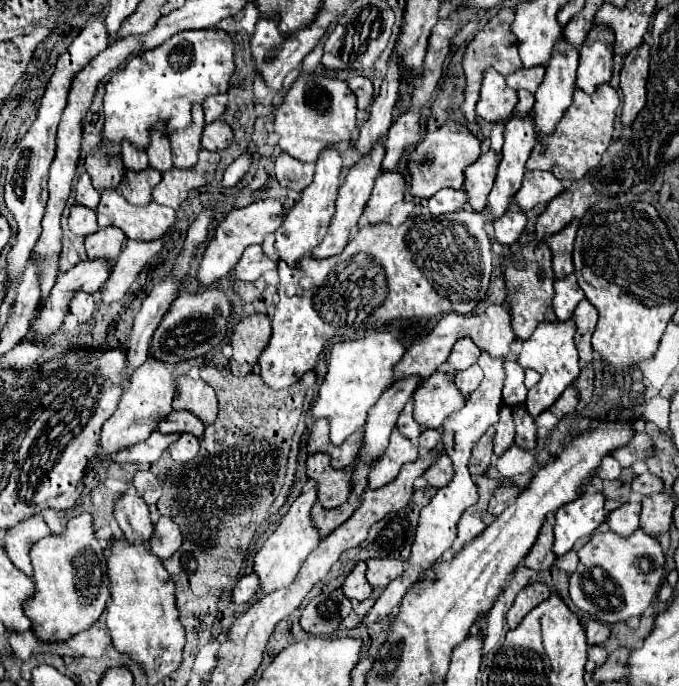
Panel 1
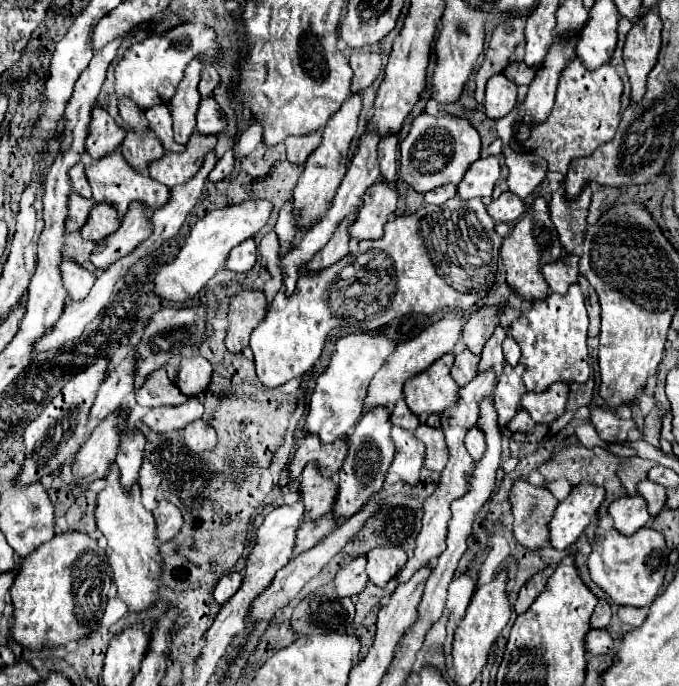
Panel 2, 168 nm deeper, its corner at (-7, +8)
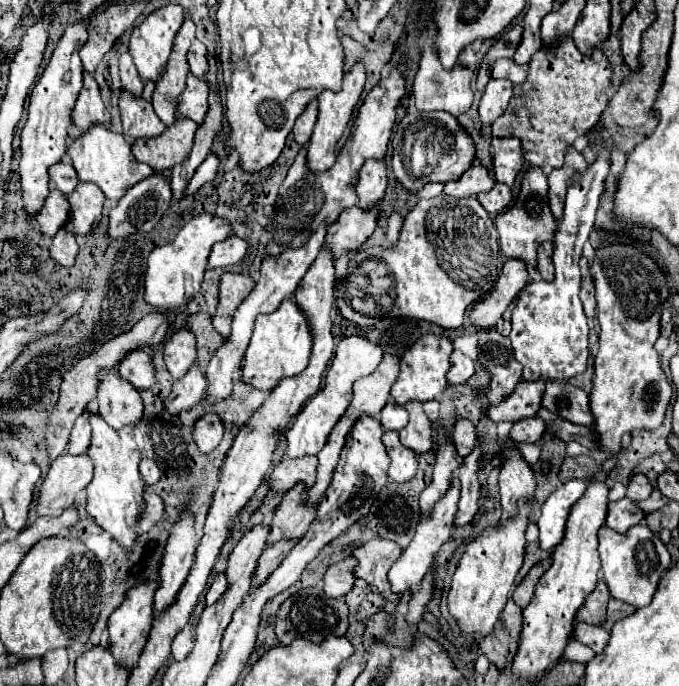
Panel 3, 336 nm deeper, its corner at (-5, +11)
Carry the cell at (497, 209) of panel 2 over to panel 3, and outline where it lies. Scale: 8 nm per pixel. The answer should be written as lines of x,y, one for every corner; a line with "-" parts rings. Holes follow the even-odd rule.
495,182
495,186
489,192
479,194
477,200
483,204
483,208
487,208
487,212
499,214
511,206
513,198
511,198
511,188
507,188
507,184

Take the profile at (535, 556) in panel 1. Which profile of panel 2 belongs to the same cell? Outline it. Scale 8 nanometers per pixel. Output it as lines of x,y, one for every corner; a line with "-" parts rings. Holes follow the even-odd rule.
515,481
509,501
515,515
517,543
531,551
549,545
549,521
557,509
557,499
543,487

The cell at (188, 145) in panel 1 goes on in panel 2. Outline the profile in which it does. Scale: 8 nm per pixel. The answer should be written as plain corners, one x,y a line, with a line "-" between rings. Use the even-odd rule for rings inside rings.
193,59
189,67
185,69
185,79
177,87
177,93
173,101
169,103
169,109
173,107
175,141
181,145
185,145
195,133
195,125
197,125
195,117
197,117
197,107
201,101
201,95
197,91
199,75
201,75
201,61

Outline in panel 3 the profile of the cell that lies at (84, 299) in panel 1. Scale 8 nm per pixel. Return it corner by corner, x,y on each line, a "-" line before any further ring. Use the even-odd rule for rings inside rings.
65,226
59,228
59,232
55,234
51,248
49,248
51,256
61,264
61,266
73,266
75,256
77,256
77,242
75,242
75,234
69,232

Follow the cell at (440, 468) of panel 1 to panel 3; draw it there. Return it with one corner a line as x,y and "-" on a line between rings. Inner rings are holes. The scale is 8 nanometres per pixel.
419,402
405,404
405,410
409,412
409,424
399,430
401,442
415,450
417,454
431,450
431,422
423,412
423,406

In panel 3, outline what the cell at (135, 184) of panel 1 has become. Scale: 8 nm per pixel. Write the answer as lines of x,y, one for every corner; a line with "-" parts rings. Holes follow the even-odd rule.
121,92
119,96
119,110
121,110
121,120
123,120
123,134
131,140
137,138
145,138
145,136
159,136
165,130
165,124
159,120
159,116
155,114
151,102
139,98
135,100
135,96
131,96
131,92

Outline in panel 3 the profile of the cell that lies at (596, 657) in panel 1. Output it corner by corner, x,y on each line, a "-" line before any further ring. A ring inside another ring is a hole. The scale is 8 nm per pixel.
577,624
573,630
573,638
589,646
595,654
601,654
605,644
609,642
609,634
601,626
591,626
591,624

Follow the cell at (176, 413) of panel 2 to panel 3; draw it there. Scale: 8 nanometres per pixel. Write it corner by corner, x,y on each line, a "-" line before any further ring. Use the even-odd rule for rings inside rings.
191,366
187,370
187,376
183,376
183,380
175,380
173,392
165,400
167,410
171,414
179,414
185,408
193,408
201,400
205,386
207,386
207,382
205,382
205,376
199,370
199,366

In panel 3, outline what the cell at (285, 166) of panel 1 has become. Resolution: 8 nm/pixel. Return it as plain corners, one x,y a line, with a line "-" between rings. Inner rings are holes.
317,100
307,104
307,108
303,110
303,116
299,116
299,120
293,126
293,134
295,134
295,140
299,146
305,146
309,142
315,120
317,120

